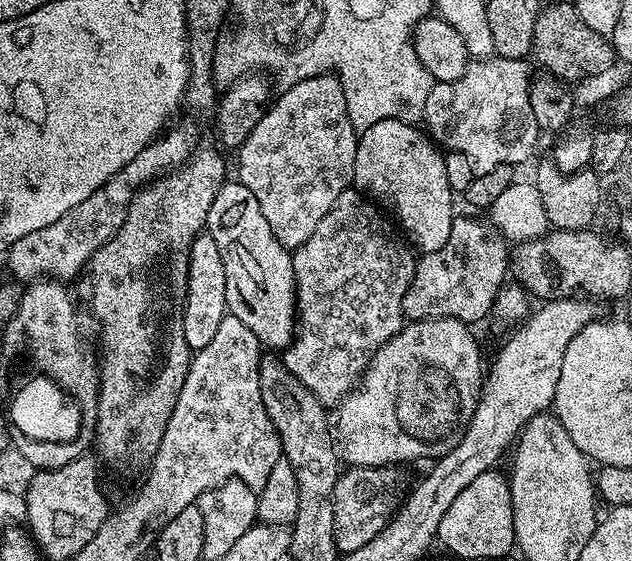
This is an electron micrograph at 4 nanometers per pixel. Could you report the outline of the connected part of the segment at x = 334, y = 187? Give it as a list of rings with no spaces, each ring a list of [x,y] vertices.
[[[328,74],[305,78],[274,97],[249,138],[239,145],[237,179],[257,198],[273,234],[286,248],[294,250],[317,230],[333,202],[352,187],[358,145],[359,132],[349,118],[339,77]]]

